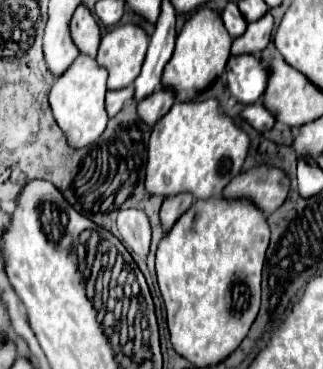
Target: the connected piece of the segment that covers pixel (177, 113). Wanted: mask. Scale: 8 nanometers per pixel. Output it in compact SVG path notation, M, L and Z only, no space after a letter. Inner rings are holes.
M215 98L209 100L191 100L175 102L173 108L153 126L149 140L149 158L147 158L147 192L159 196L175 196L179 192L191 192L199 200L219 196L233 176L241 172L241 166L249 152L247 132L227 114L219 110Z

